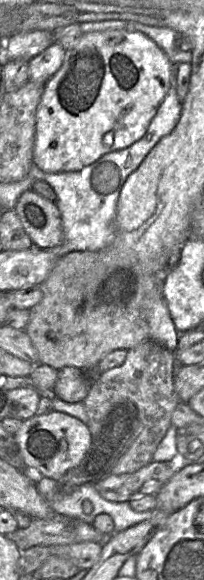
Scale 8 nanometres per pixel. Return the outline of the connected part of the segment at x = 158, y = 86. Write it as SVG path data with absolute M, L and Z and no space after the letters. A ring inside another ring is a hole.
M106 30L101 32L84 33L77 45L65 51L59 70L45 84L44 92L36 111L33 163L40 170L48 173L72 172L81 170L82 168L93 164L108 153L129 147L144 136L173 83L173 62L153 40L143 33L128 32L126 30Z

